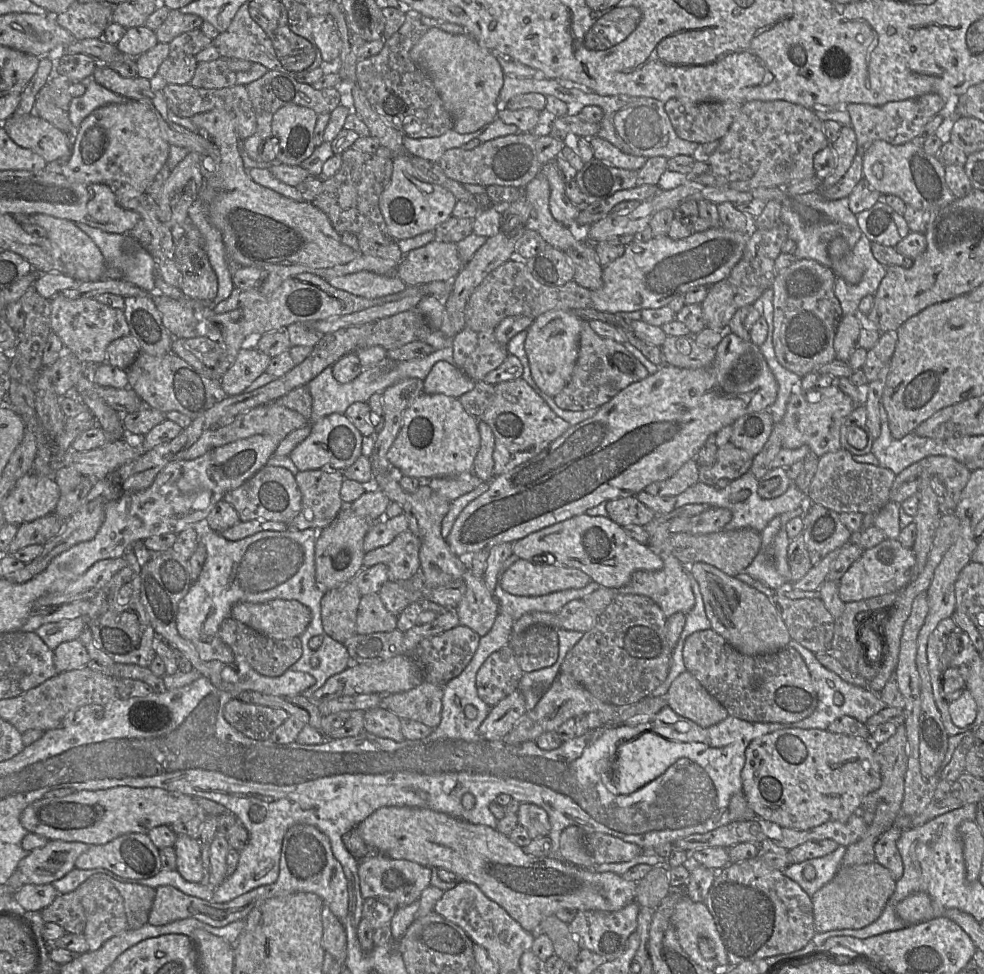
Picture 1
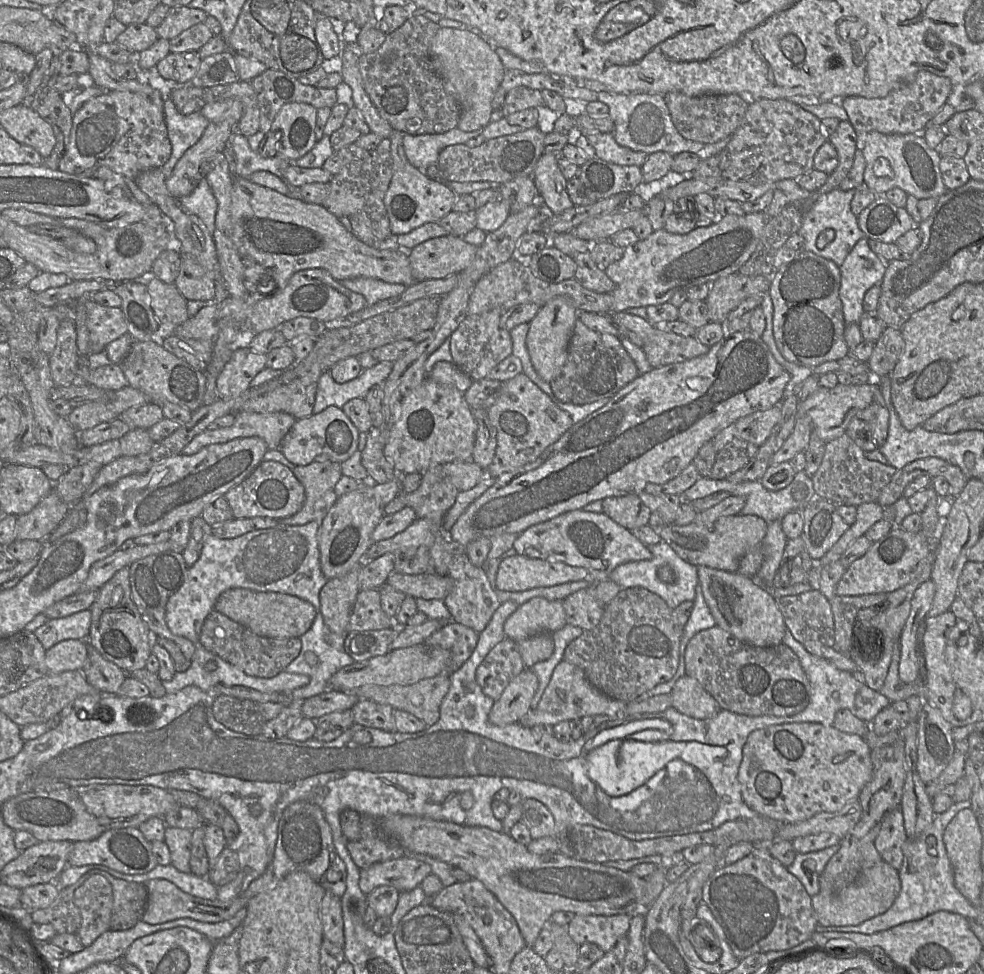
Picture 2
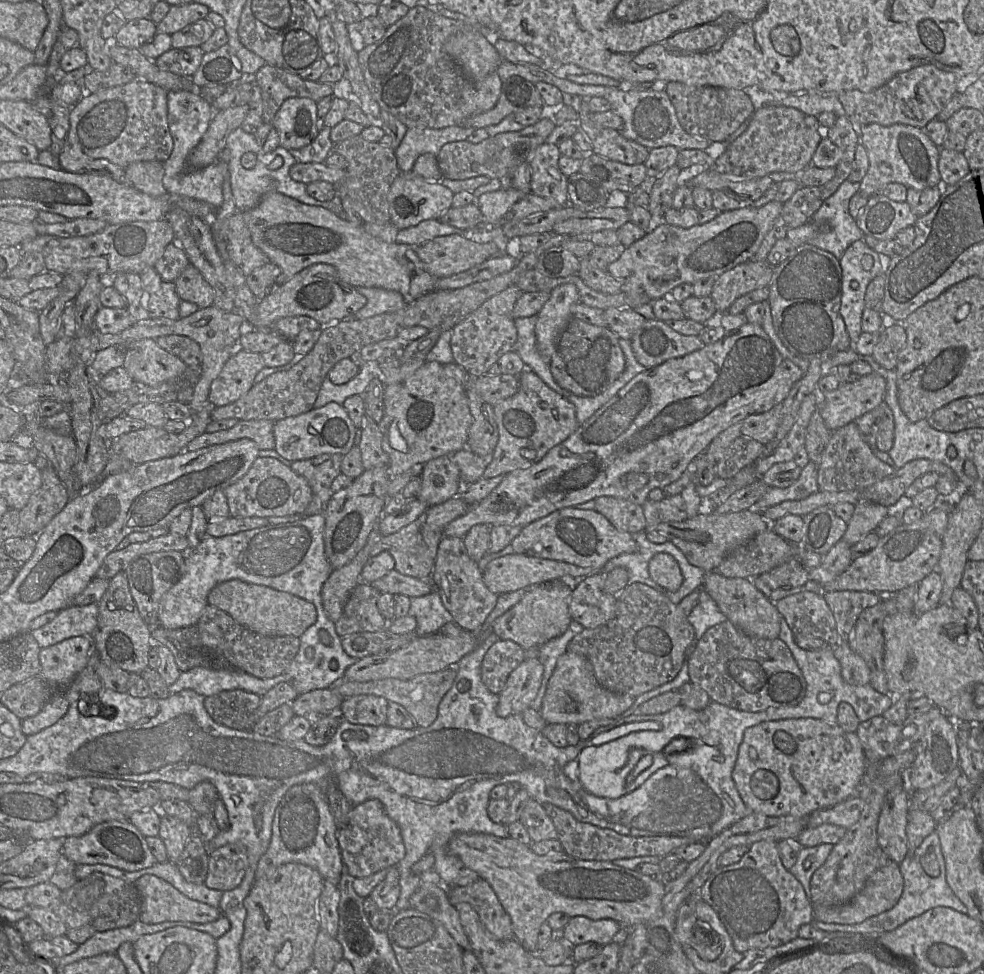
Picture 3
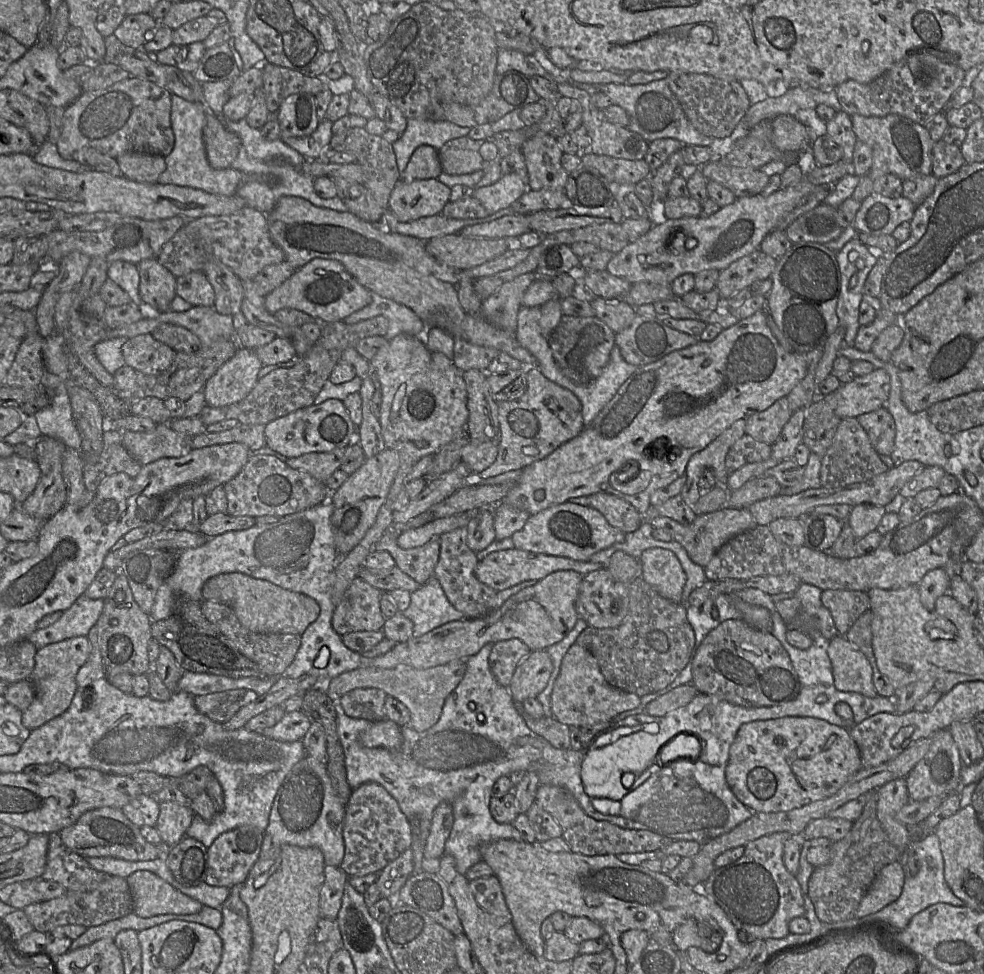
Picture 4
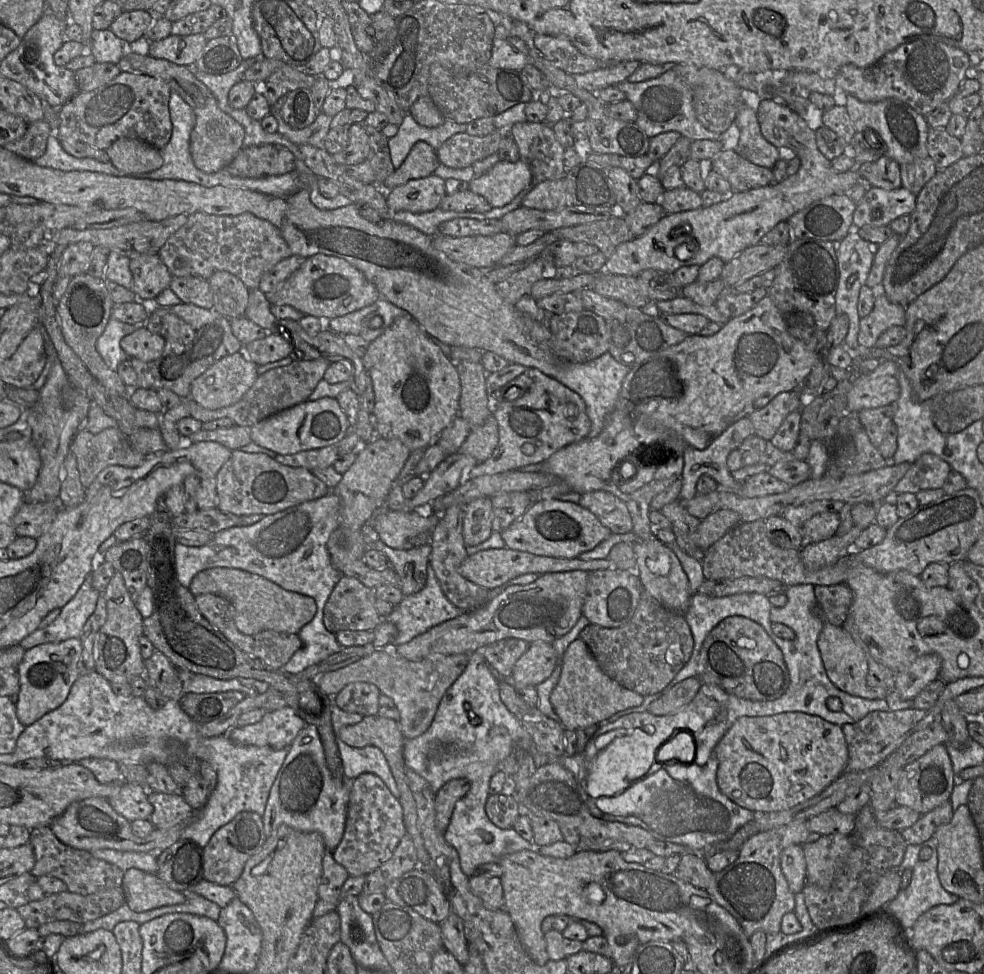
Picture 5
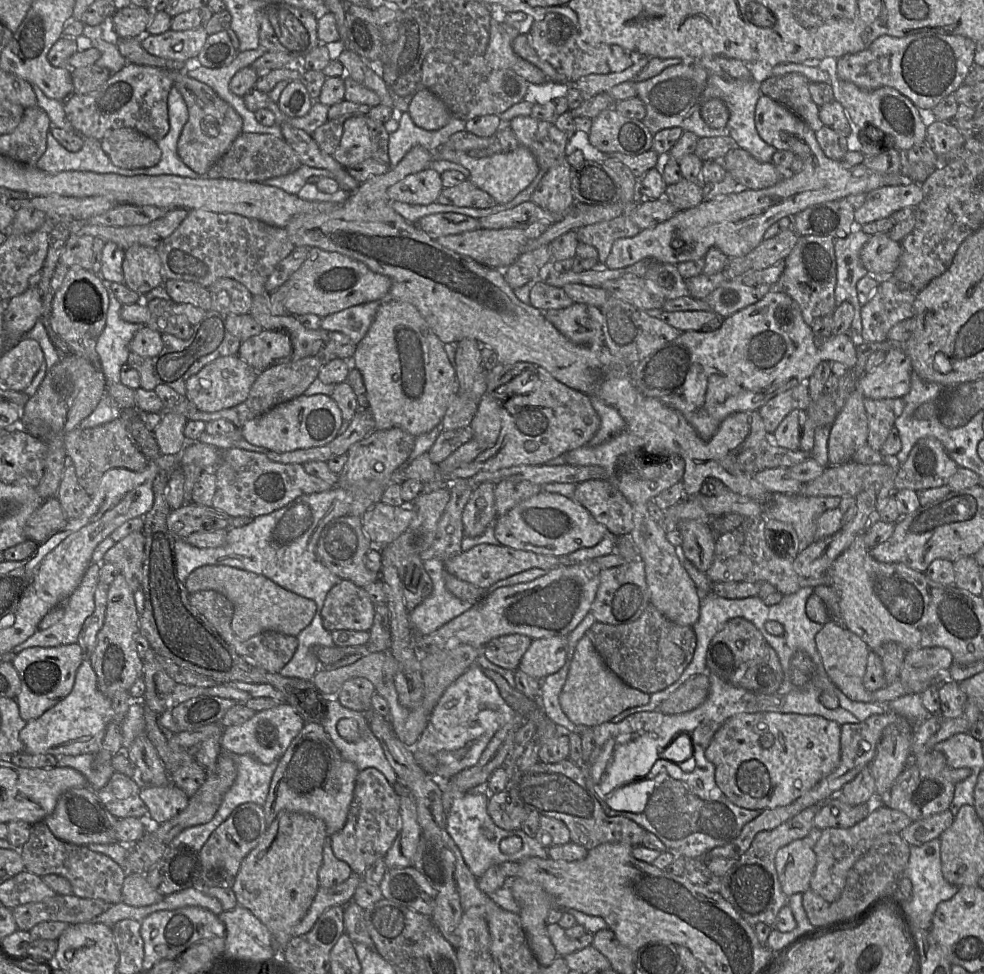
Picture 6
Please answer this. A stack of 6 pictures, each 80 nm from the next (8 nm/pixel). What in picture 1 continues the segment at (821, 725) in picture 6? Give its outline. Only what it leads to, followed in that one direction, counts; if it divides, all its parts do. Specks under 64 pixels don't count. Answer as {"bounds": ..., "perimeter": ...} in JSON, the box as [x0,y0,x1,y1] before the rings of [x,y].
{"bounds":[741,728,882,830],"perimeter":[[[785,728],[765,734],[754,739],[745,750],[745,764],[741,771],[742,792],[755,818],[758,818],[771,828],[788,828],[808,830],[826,822],[846,822],[849,817],[860,809],[862,800],[869,793],[877,790],[882,784],[881,772],[875,759],[875,745],[870,739],[857,738],[845,734],[832,733],[827,729]]]}

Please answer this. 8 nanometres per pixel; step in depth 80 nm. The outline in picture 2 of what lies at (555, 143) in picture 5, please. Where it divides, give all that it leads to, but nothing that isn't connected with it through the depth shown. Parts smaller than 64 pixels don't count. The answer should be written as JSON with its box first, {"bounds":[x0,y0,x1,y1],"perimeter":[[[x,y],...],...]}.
{"bounds":[532,153,574,214],"perimeter":[[[543,153],[532,174],[538,191],[538,199],[549,207],[553,214],[559,214],[574,206],[566,189],[566,179],[559,169],[557,158],[560,154]]]}

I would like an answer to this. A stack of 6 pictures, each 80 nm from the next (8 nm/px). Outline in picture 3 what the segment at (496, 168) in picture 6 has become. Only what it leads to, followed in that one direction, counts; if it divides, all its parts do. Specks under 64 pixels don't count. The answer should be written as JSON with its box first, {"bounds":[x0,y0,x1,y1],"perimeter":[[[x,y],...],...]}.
{"bounds":[473,188,524,224],"perimeter":[[[515,188],[499,189],[474,197],[473,204],[476,205],[484,216],[484,222],[494,224],[499,222],[508,210],[519,201],[524,194]]]}

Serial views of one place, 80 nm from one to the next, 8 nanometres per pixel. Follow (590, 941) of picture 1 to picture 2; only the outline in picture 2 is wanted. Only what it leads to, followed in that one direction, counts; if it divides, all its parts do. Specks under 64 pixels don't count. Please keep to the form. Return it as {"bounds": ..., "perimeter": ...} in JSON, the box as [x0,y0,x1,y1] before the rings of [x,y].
{"bounds":[567,914,632,952],"perimeter":[[[617,914],[604,915],[580,915],[567,925],[569,936],[577,945],[593,943],[604,952],[610,951],[617,941],[626,936],[632,915]]]}

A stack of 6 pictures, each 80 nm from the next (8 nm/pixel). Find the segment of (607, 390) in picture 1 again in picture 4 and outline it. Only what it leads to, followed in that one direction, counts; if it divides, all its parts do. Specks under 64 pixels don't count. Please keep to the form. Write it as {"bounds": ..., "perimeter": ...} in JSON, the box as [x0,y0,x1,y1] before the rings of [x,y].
{"bounds":[548,315,615,385],"perimeter":[[[563,315],[548,338],[553,357],[563,374],[577,385],[587,385],[596,379],[610,360],[615,346],[615,333],[599,318]]]}

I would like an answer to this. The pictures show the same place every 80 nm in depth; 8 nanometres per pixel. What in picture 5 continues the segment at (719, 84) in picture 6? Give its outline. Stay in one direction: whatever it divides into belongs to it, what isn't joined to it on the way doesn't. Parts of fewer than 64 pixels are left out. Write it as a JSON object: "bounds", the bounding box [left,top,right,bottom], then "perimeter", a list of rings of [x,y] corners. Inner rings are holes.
{"bounds":[616,70,786,169],"perimeter":[[[668,70],[660,76],[643,82],[621,82],[616,86],[621,90],[637,110],[635,123],[645,134],[652,138],[660,133],[675,131],[690,140],[719,140],[721,133],[704,129],[696,117],[691,88],[674,70]],[[745,102],[741,105],[734,123],[740,130],[736,152],[753,164],[773,169],[774,164],[786,156],[762,135],[756,111]]]}

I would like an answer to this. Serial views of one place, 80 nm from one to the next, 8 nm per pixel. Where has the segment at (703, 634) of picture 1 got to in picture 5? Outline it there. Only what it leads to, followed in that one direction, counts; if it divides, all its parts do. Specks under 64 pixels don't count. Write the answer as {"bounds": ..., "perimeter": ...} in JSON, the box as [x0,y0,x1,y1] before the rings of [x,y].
{"bounds":[697,616,790,701],"perimeter":[[[729,616],[708,633],[700,650],[697,677],[702,684],[717,686],[729,694],[752,701],[778,699],[790,684],[790,675],[781,650],[761,625],[742,616]]]}

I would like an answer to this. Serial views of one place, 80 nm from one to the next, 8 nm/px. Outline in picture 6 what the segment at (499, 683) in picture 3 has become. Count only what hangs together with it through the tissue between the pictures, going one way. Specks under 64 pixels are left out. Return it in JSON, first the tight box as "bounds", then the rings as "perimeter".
{"bounds":[482,635,532,672],"perimeter":[[[503,635],[490,640],[482,653],[495,665],[514,672],[531,642],[532,639],[524,635]]]}

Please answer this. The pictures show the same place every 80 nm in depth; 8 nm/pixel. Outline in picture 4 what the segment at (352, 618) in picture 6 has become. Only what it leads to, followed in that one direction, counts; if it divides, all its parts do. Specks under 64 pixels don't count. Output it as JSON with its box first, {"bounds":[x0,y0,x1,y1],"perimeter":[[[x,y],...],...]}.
{"bounds":[331,577,386,636],"perimeter":[[[356,577],[346,590],[342,600],[335,606],[331,624],[340,636],[358,631],[382,630],[386,618],[380,611],[379,601],[382,592],[359,577]]]}

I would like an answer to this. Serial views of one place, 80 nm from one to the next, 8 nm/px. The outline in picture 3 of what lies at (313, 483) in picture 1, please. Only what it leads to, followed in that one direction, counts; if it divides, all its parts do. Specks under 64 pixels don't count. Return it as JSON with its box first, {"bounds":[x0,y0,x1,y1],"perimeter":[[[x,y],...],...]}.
{"bounds":[278,454,341,518],"perimeter":[[[322,454],[317,457],[298,461],[289,461],[282,456],[278,460],[289,466],[292,471],[304,477],[312,490],[312,500],[305,511],[297,518],[323,513],[332,496],[331,484],[341,473],[341,454]]]}

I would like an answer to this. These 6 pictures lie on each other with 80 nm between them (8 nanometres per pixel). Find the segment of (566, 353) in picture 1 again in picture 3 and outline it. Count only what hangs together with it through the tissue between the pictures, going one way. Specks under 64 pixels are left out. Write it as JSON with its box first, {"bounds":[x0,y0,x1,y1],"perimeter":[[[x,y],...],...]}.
{"bounds":[535,283,579,361],"perimeter":[[[565,283],[551,291],[548,301],[537,314],[535,334],[537,348],[546,361],[551,361],[561,334],[569,324],[571,307],[579,302],[579,293],[573,283]]]}

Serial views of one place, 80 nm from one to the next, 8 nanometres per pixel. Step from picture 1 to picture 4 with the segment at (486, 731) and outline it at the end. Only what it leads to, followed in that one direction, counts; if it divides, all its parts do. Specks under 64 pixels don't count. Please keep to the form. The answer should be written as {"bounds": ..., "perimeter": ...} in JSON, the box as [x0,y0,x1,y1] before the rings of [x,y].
{"bounds":[508,650,553,703],"perimeter":[[[546,650],[531,651],[516,667],[508,689],[516,703],[536,698],[546,687],[553,671],[552,660]]]}

